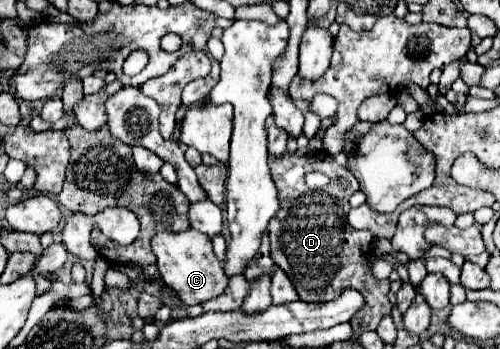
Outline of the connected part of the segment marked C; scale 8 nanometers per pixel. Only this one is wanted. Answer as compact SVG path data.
M189 228L185 232L159 232L153 242L151 248L157 256L157 266L161 272L161 278L167 286L171 286L177 292L177 298L185 304L185 306L193 306L193 304L203 304L211 298L217 298L219 294L225 292L229 278L225 276L223 268L219 266L215 254L213 254L213 246L211 240Z

